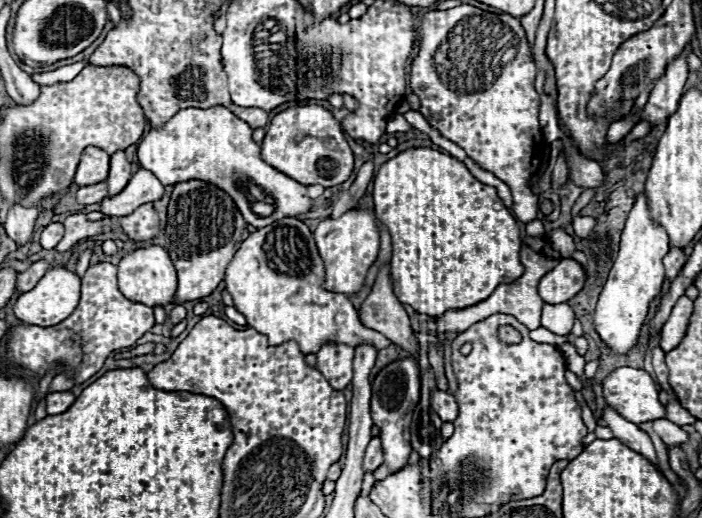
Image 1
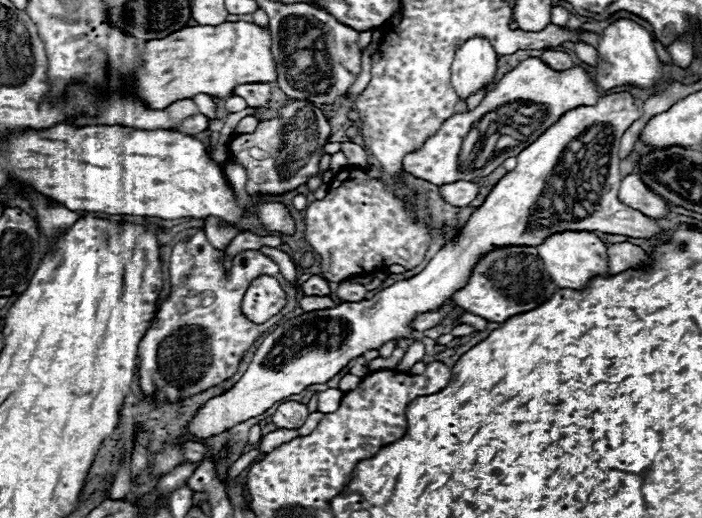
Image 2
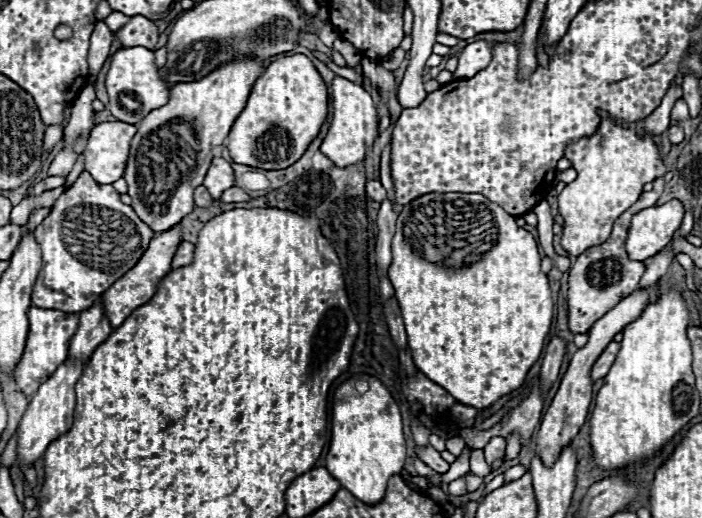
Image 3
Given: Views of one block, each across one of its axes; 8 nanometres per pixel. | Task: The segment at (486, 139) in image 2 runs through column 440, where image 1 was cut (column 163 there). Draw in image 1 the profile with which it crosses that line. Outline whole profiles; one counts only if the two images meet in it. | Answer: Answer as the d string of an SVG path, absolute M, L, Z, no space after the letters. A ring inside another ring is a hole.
M222 104L212 108L182 108L176 116L172 116L172 120L168 120L168 124L150 130L138 142L138 160L142 168L150 170L164 186L184 180L204 180L216 184L232 196L244 220L256 228L264 228L284 216L294 218L312 208L312 200L304 196L306 186L290 180L286 174L266 164L260 156L260 146L252 140L252 128ZM248 184L258 184L268 196L274 198L274 212L270 216L264 218L250 210L250 202L246 198Z

